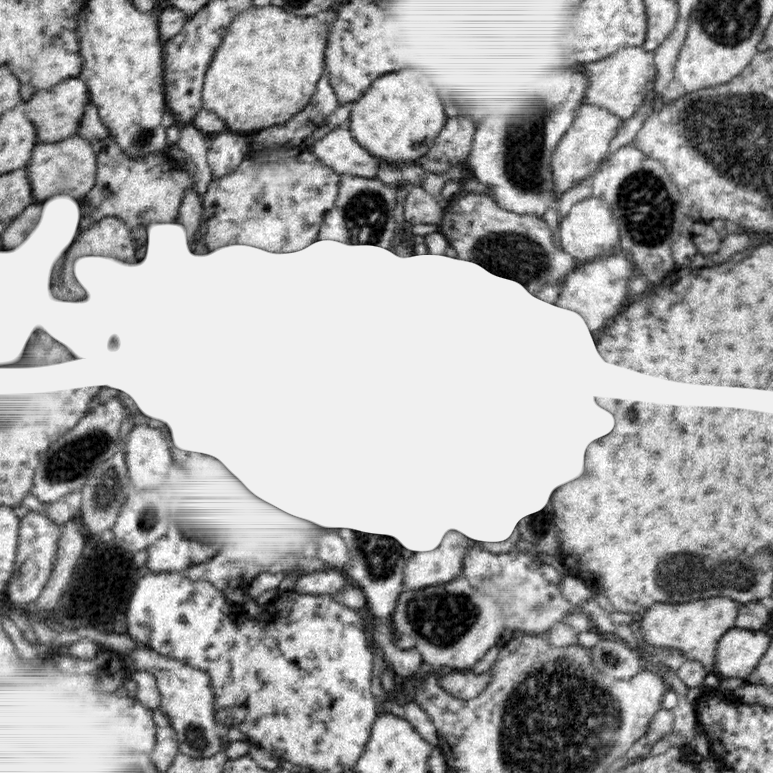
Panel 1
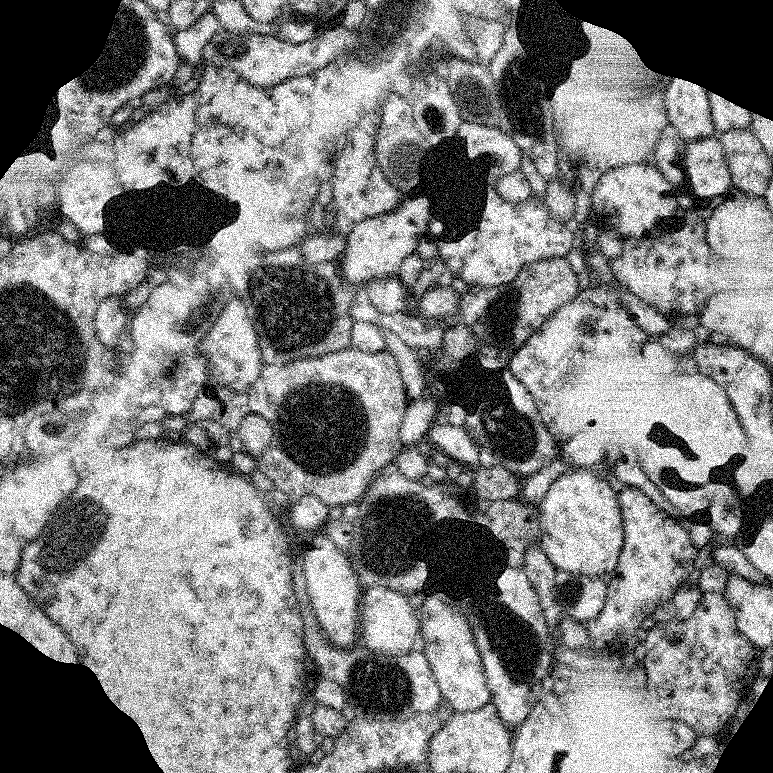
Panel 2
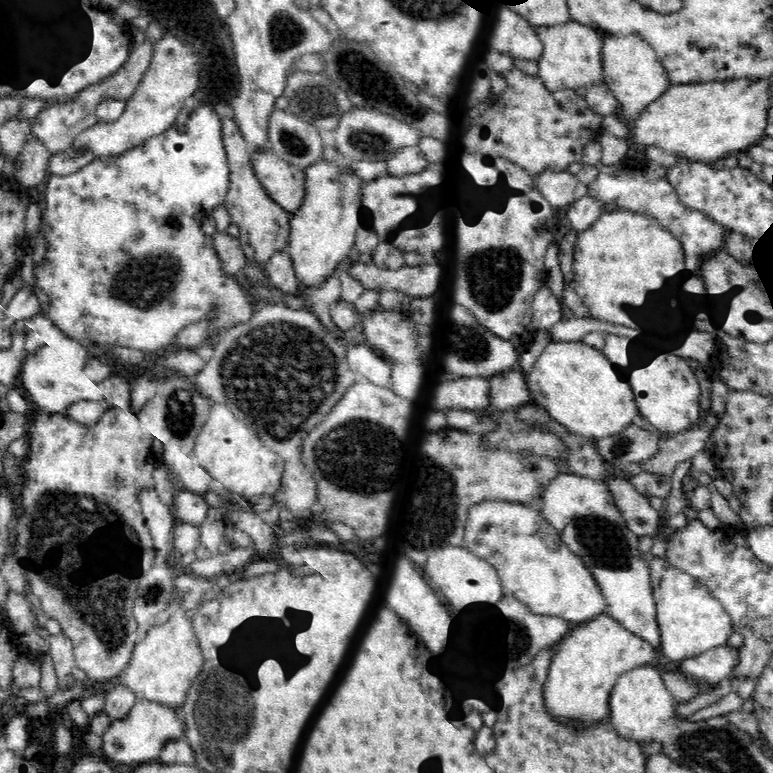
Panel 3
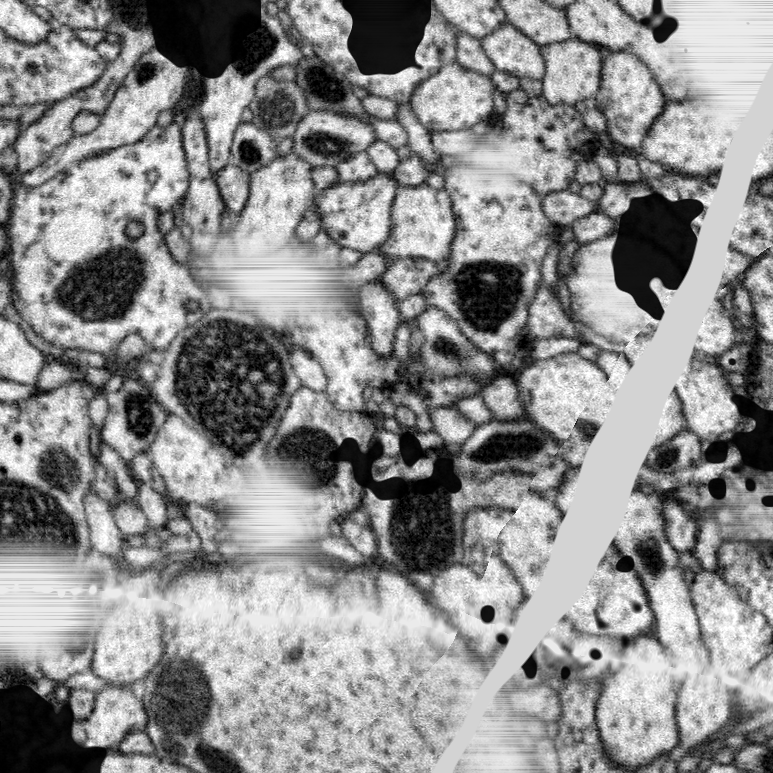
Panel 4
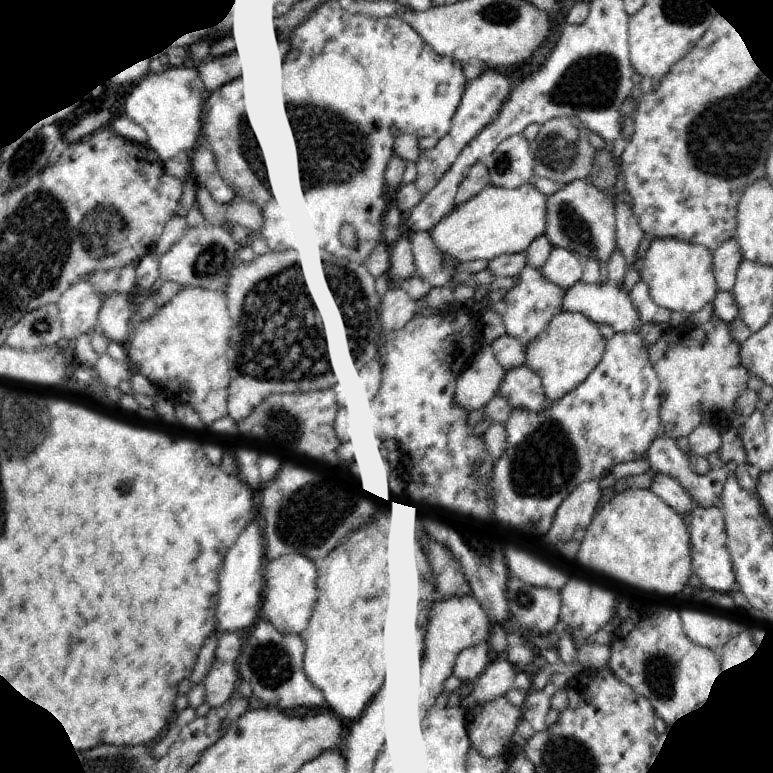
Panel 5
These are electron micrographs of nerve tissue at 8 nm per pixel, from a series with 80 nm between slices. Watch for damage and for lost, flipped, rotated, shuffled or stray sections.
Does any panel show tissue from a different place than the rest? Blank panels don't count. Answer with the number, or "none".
none

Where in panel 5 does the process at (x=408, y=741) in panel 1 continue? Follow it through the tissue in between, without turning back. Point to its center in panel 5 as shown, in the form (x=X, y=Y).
(x=167, y=106)

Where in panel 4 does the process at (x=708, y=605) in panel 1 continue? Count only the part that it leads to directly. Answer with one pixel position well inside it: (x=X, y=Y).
(x=129, y=645)

